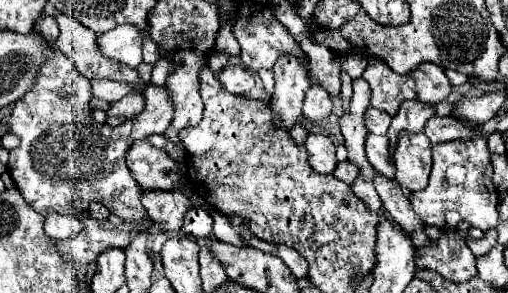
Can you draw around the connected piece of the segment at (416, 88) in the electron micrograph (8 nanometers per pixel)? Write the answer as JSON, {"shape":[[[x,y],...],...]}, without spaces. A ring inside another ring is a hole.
{"shape":[[[372,61],[362,77],[370,83],[370,89],[372,89],[372,99],[370,99],[370,105],[376,107],[376,109],[382,109],[386,111],[388,115],[394,115],[398,113],[398,107],[402,101],[406,99],[416,99],[416,101],[430,101],[432,105],[438,105],[440,101],[444,101],[450,91],[452,91],[452,85],[444,73],[444,69],[440,65],[434,65],[434,63],[420,63],[412,73],[406,73],[406,75],[398,75],[394,73],[384,61]]]}

